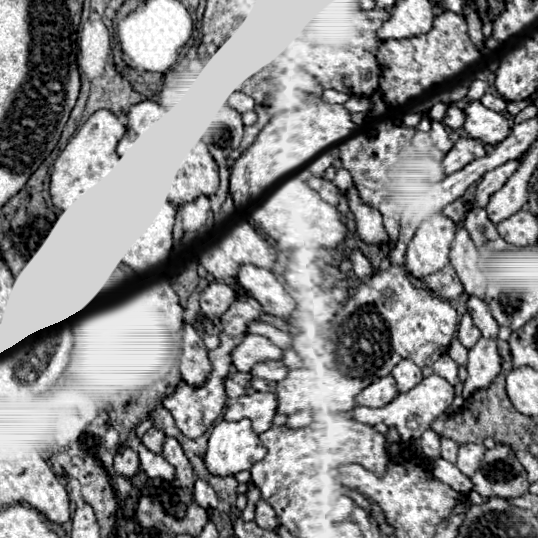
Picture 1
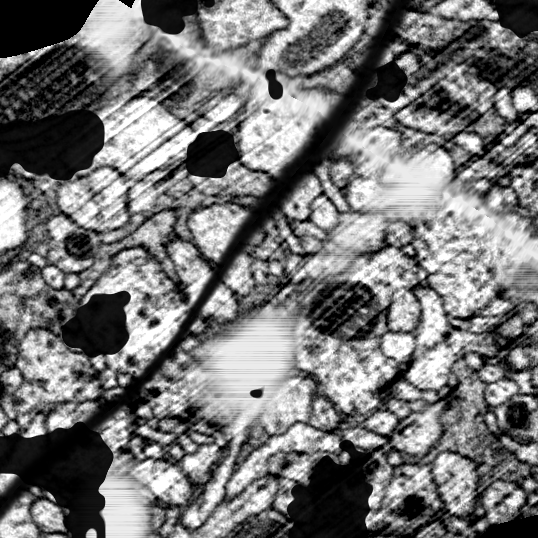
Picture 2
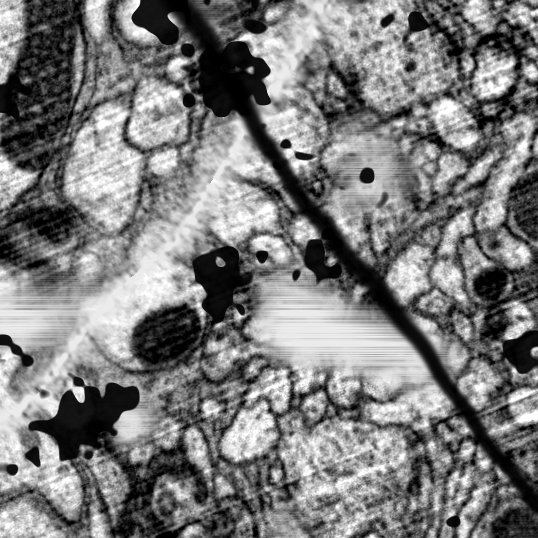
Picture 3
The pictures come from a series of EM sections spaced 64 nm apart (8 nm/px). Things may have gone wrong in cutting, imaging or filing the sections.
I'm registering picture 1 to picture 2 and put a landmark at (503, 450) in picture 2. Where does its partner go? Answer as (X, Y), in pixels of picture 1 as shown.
(523, 447)

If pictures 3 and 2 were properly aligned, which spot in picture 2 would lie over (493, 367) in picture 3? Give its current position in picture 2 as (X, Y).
(406, 453)

